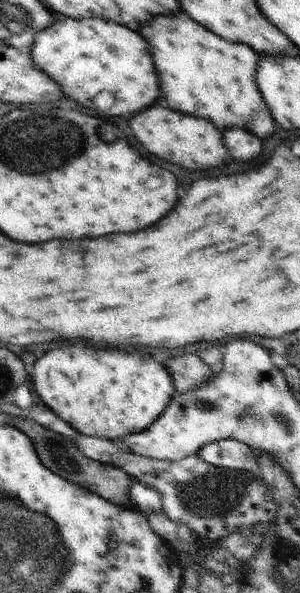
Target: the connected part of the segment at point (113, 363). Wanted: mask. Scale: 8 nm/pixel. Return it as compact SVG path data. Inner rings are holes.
M66 347L48 351L30 369L31 383L40 399L79 434L122 439L144 431L156 421L176 389L168 371L150 355L124 351L96 351Z

